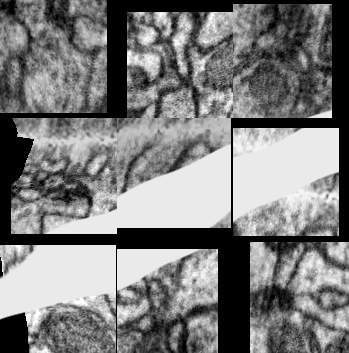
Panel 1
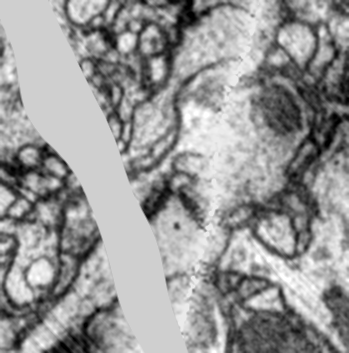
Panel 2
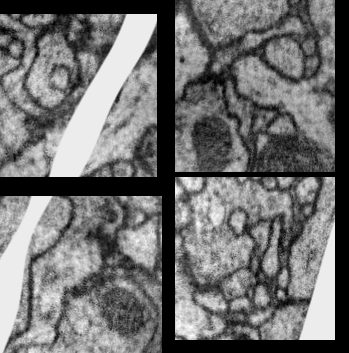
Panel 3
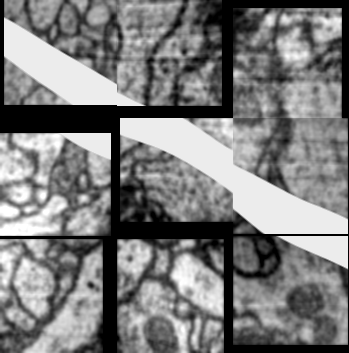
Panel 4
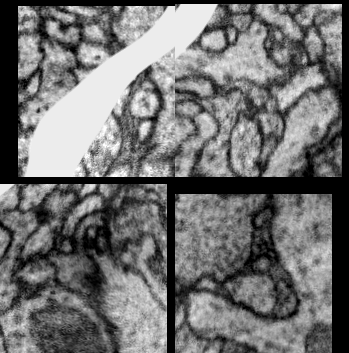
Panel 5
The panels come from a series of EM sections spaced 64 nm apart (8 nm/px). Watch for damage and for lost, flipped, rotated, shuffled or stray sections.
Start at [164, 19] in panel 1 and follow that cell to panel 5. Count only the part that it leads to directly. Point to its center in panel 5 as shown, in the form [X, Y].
[143, 104]

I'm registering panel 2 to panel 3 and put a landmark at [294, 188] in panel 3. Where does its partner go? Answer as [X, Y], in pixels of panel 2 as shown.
[135, 47]

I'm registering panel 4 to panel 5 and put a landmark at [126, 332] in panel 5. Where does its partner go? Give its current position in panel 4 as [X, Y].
[275, 96]

